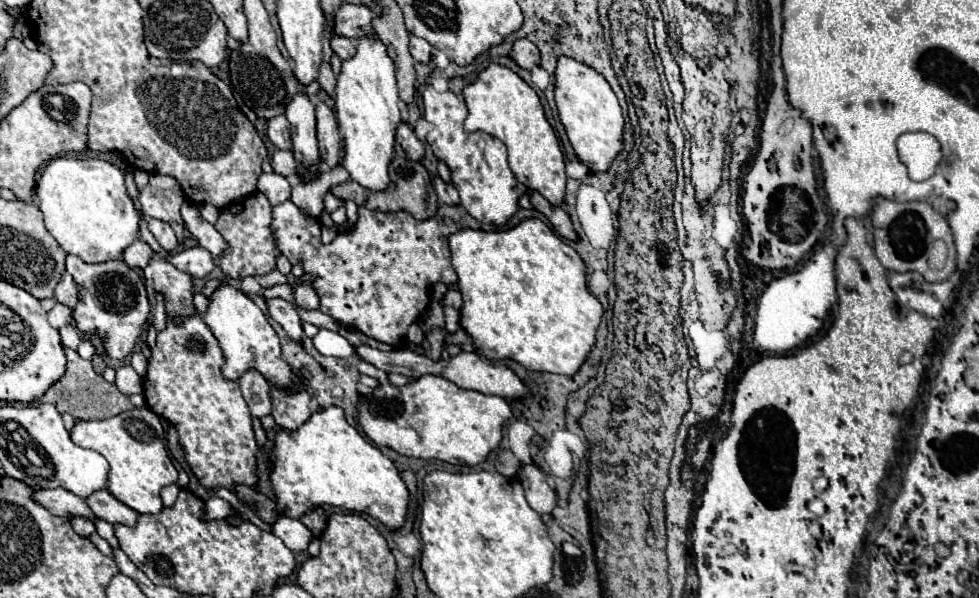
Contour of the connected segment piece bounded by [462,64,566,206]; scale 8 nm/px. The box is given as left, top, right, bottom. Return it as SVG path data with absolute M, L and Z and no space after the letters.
M488 64L478 78L462 90L468 118L464 122L466 132L486 132L502 140L508 148L508 164L514 176L528 188L540 192L552 206L564 202L566 172L564 156L560 152L554 130L544 118L544 108L538 94L516 72L500 64Z

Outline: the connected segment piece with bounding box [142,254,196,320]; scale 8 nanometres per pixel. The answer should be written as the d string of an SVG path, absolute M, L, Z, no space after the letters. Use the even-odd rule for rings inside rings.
M152 256L148 266L142 268L144 278L150 286L154 286L156 292L162 292L166 296L166 314L174 316L178 320L180 316L196 314L196 308L192 306L192 278L188 278L186 272L172 266L162 256Z

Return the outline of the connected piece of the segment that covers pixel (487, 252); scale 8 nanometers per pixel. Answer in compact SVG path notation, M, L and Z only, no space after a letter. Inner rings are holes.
M538 218L522 220L520 224L516 224L514 228L508 228L508 230L490 230L490 232L486 232L486 230L464 228L464 230L458 230L458 232L450 234L448 244L450 244L450 252L452 252L452 266L454 266L456 276L458 276L458 290L462 294L460 326L468 332L468 336L474 340L476 350L484 358L488 358L492 362L498 362L498 360L514 360L514 362L522 364L526 370L538 370L538 372L554 372L554 374L574 374L574 372L578 372L578 368L586 360L590 348L594 346L594 334L596 334L596 328L600 324L600 318L602 318L604 310L602 310L600 302L588 292L588 288L586 288L586 266L584 266L582 258L578 256L578 252L572 246L568 246L564 240L560 240Z

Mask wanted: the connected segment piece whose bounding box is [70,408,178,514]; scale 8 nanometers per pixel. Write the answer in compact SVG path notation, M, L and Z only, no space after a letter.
M150 408L126 410L106 420L76 420L70 430L70 438L74 444L90 448L108 460L110 472L106 488L116 500L138 514L158 514L164 508L158 492L162 486L178 480L178 470L174 468L164 446L162 422Z

